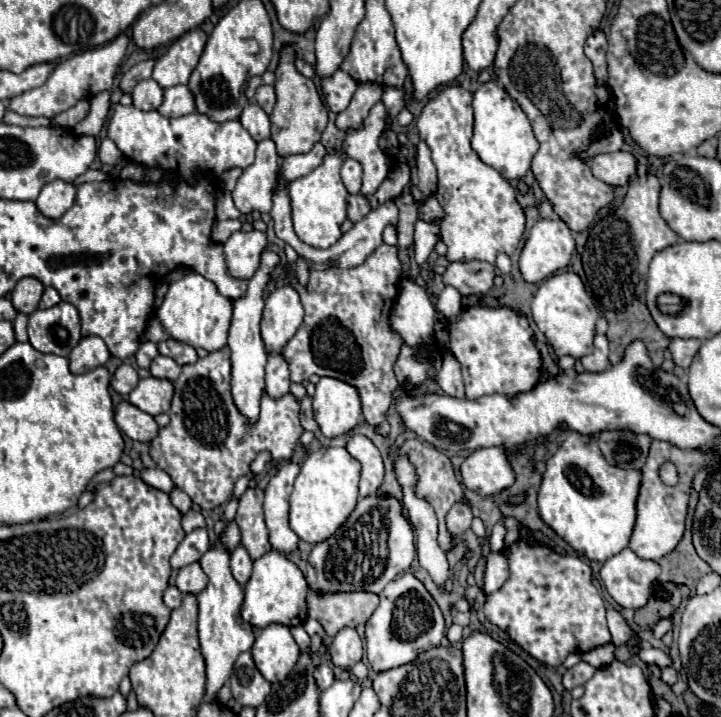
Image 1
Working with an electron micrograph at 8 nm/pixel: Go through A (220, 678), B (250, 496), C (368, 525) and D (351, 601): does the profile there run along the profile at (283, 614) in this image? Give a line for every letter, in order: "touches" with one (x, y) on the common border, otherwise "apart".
A: touches (241, 614)
B: touches (263, 555)
C: touches (306, 580)
D: touches (306, 602)

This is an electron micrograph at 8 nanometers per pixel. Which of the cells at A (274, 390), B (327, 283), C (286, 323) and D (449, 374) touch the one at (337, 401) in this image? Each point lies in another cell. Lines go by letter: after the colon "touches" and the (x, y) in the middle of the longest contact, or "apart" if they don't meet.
A: apart
B: touches (352, 386)
C: apart
D: apart

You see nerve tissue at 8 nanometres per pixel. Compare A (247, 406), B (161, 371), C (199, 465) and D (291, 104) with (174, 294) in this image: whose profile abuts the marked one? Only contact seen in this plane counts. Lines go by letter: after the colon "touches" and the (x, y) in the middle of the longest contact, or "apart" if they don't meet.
A: touches (230, 322)
B: apart
C: touches (218, 349)
D: apart

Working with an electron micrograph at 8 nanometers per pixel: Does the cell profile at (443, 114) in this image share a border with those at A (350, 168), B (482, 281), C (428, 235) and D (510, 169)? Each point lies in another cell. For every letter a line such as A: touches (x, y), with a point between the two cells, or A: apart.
A: apart
B: touches (473, 259)
C: touches (439, 229)
D: touches (475, 150)

